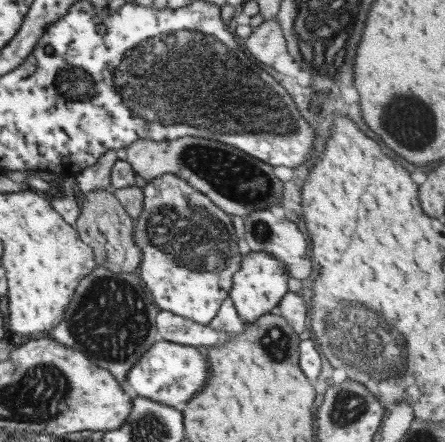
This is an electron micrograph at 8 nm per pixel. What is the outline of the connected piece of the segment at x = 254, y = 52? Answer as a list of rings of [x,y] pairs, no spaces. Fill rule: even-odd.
[[[275,17],[272,20],[263,21],[261,25],[252,29],[252,33],[243,42],[246,50],[256,61],[270,67],[278,55],[287,52],[284,37]]]

